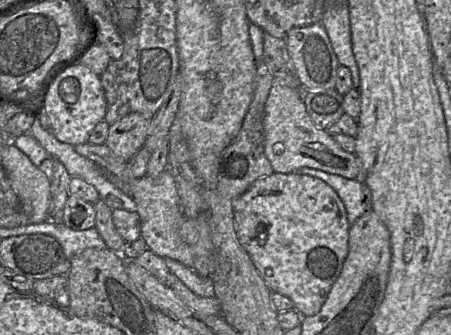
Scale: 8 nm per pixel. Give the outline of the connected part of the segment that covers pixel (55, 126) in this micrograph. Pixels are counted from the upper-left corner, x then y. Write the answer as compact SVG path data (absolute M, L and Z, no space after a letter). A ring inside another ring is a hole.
M83 64L67 69L50 87L44 108L56 139L72 146L87 143L95 126L104 121L106 115L107 103L100 76Z

